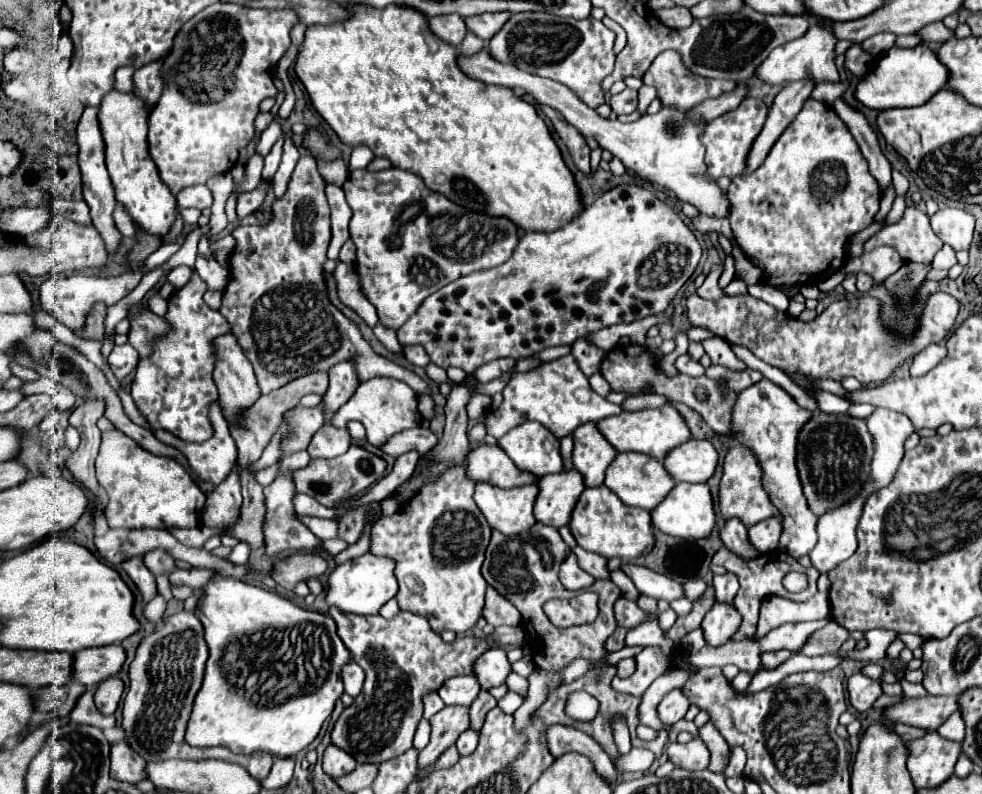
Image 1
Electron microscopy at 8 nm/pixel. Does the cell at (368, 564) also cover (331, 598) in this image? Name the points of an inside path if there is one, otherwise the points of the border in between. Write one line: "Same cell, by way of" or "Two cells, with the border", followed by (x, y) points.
Same cell, by way of (350, 600)

